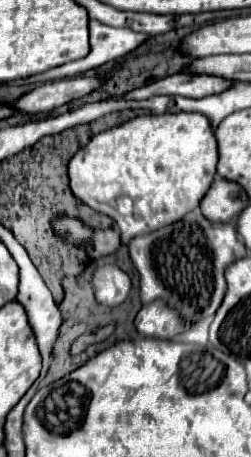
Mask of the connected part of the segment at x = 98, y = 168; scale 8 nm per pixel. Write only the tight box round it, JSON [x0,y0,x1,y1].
[69,113,217,241]

